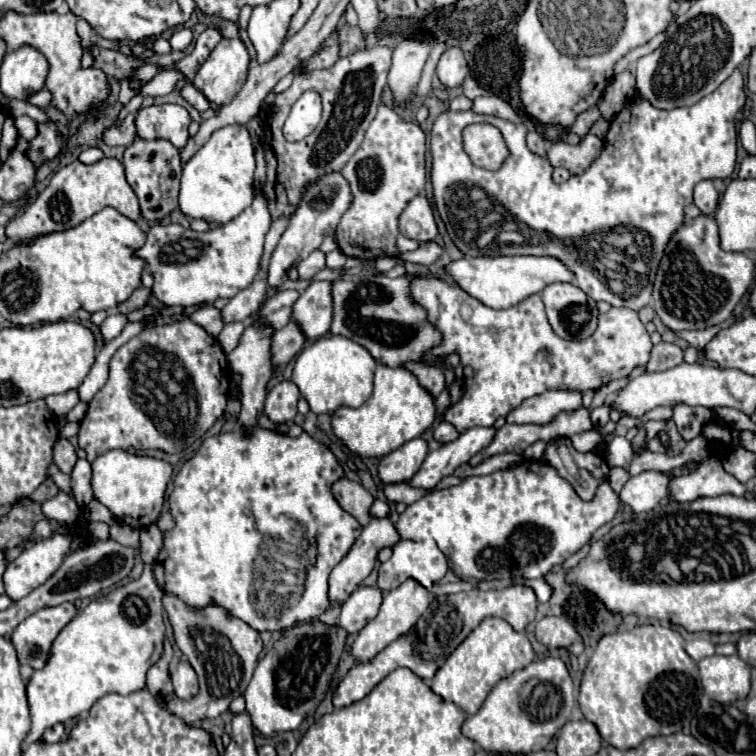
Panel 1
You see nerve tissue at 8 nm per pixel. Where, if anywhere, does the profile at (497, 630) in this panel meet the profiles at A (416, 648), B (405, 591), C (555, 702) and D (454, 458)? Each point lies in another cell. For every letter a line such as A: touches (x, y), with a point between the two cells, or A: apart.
A: touches (470, 633)
B: apart
C: touches (497, 683)
D: apart

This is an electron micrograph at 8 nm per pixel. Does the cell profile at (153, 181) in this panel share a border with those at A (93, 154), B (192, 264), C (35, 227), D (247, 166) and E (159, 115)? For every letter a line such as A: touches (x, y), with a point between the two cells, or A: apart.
A: apart
B: touches (156, 222)
C: touches (133, 191)
D: touches (179, 185)
E: touches (160, 138)

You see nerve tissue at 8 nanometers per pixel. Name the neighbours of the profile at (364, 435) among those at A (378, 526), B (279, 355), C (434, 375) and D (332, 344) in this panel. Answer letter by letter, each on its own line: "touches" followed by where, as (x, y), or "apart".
A: apart
B: apart
C: touches (418, 382)
D: touches (365, 400)

